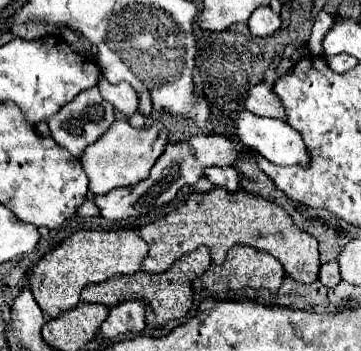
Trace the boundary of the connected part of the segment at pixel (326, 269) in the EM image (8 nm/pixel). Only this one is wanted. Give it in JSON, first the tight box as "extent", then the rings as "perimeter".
{"extent":[319,260,341,286],"perimeter":[[[333,260],[333,262],[327,262],[321,266],[319,270],[319,280],[325,284],[325,286],[337,286],[337,282],[341,280],[341,274],[339,274],[339,264]]]}

